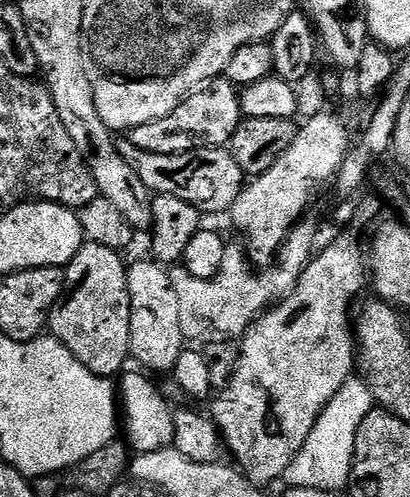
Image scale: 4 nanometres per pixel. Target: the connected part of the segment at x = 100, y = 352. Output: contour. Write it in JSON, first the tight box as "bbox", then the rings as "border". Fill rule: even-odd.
{"bbox":[49,241,131,380],"border":[[[84,241],[81,249],[75,253],[73,260],[68,262],[65,267],[65,289],[59,303],[53,308],[51,313],[51,320],[49,323],[50,333],[59,343],[65,348],[69,348],[69,352],[75,359],[80,362],[85,368],[89,368],[89,372],[93,372],[98,378],[106,378],[108,380],[114,379],[114,374],[118,375],[126,362],[129,362],[129,355],[131,353],[131,337],[129,336],[129,316],[131,315],[131,301],[129,300],[129,288],[127,287],[127,267],[128,263],[123,262],[124,255],[120,251],[113,248],[105,248],[96,242]]]}

